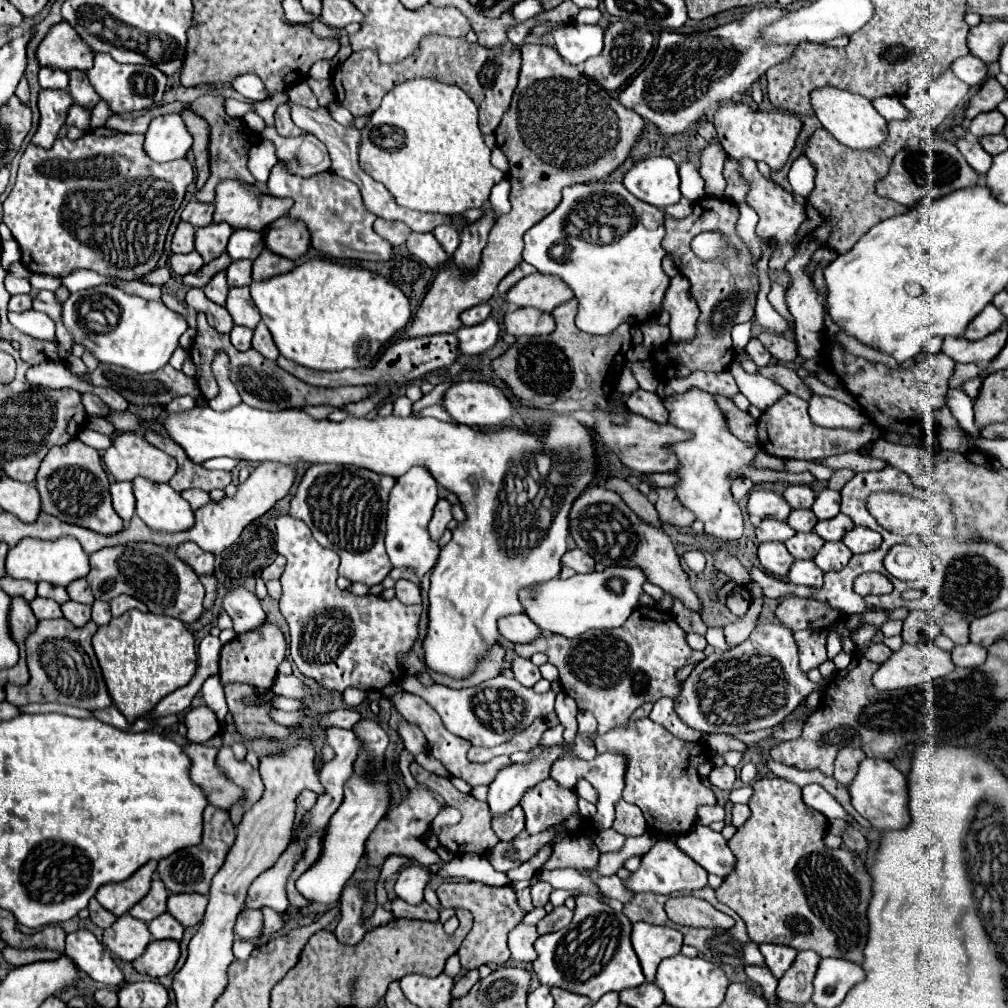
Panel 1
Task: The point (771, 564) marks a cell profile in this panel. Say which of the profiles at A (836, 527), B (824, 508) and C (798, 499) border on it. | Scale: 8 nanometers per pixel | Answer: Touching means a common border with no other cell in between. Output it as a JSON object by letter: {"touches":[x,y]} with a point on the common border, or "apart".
{"A":"apart","B":"apart","C":"apart"}

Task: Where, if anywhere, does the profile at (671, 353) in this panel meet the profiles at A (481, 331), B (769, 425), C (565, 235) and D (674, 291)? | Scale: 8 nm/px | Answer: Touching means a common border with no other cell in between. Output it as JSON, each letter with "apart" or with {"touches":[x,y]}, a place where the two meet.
{"A":"apart","B":"apart","C":{"touches":[664,234]},"D":{"touches":[697,306]}}

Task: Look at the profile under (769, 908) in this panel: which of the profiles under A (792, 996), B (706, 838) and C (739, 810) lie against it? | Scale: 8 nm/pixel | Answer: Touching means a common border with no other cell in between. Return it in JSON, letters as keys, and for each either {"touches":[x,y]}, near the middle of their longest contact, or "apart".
{"A":{"touches":[811,950]},"B":{"touches":[733,856]},"C":{"touches":[749,815]}}

